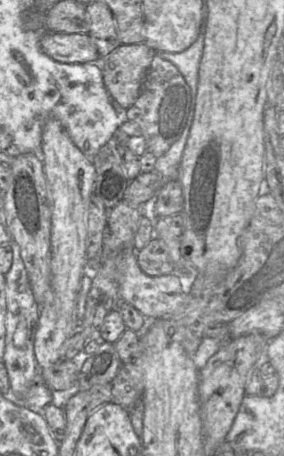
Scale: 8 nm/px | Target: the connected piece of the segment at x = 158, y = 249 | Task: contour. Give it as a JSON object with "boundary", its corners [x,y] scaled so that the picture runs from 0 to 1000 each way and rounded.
{"boundary":[[[539,520],[514,539],[482,550],[482,577],[525,605],[613,599],[613,579],[574,526]]]}

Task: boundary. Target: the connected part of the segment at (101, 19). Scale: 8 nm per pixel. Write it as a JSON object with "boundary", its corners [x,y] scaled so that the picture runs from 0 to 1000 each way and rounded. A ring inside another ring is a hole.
{"boundary":[[[363,4],[303,11],[310,79],[335,99],[352,127],[377,125],[430,94],[387,18]]]}

